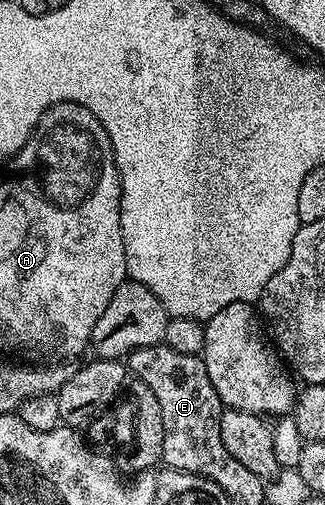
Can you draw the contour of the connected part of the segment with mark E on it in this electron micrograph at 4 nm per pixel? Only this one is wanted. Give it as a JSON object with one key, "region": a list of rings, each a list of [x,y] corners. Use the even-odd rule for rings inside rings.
{"region":[[[163,343],[142,347],[128,354],[126,369],[140,380],[141,386],[154,391],[158,408],[162,410],[162,455],[163,464],[169,469],[186,471],[210,479],[219,486],[226,483],[256,483],[259,478],[226,451],[222,443],[220,415],[222,406],[210,375],[206,375],[206,363],[200,355],[182,355]]]}

